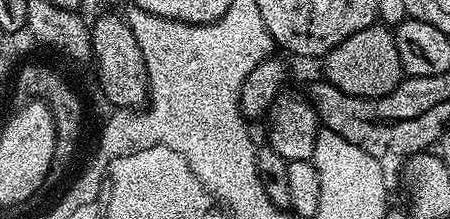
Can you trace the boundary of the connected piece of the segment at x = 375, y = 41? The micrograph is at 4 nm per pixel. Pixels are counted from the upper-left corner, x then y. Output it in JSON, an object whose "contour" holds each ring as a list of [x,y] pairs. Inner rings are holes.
{"contour":[[[380,23],[368,25],[363,31],[339,43],[324,58],[323,64],[327,80],[339,87],[339,91],[347,91],[347,95],[356,97],[382,97],[395,91],[403,79],[399,47],[393,38],[393,29]]]}

